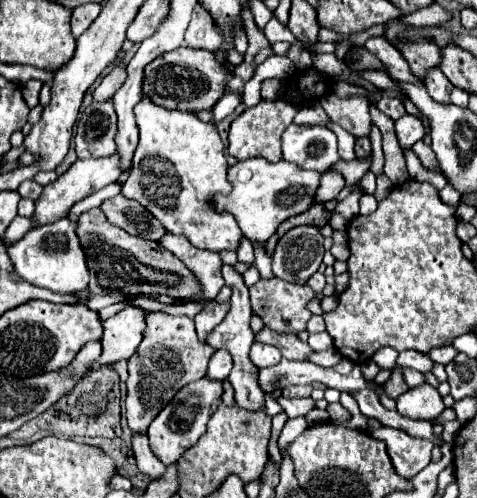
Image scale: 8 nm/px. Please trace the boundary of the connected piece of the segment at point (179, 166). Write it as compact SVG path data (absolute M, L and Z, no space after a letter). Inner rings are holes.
M142 98L134 114L140 128L140 142L134 152L132 174L124 182L122 194L140 202L168 232L186 236L198 248L208 248L212 252L236 250L242 232L234 216L212 208L212 200L218 194L232 190L224 144L216 128L200 122L190 112L156 106L150 98Z

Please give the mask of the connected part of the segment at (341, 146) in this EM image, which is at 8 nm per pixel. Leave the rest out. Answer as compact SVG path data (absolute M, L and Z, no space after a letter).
M330 124L330 128L336 132L336 136L338 136L338 154L340 154L340 158L342 160L352 160L354 158L354 144L356 144L356 138L350 134L350 132L346 132L346 130L342 130L340 126L336 126L336 124Z

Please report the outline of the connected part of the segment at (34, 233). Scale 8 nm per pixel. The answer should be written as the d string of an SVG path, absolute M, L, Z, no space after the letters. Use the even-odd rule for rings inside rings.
M68 218L30 230L24 238L8 246L8 256L14 264L14 274L28 284L48 288L52 292L78 292L88 286L86 256L74 232L74 224Z

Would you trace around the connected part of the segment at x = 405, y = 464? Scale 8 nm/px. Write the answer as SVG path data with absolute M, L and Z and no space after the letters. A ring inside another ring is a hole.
M378 428L378 430L368 430L368 432L374 438L386 442L392 464L402 478L412 478L422 468L426 468L432 460L430 452L434 444L430 440L414 438L396 428Z

